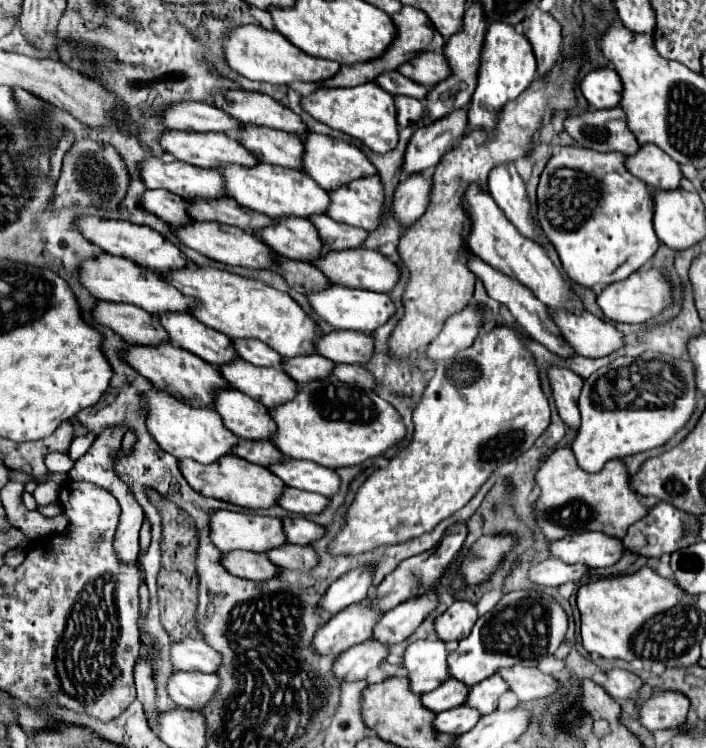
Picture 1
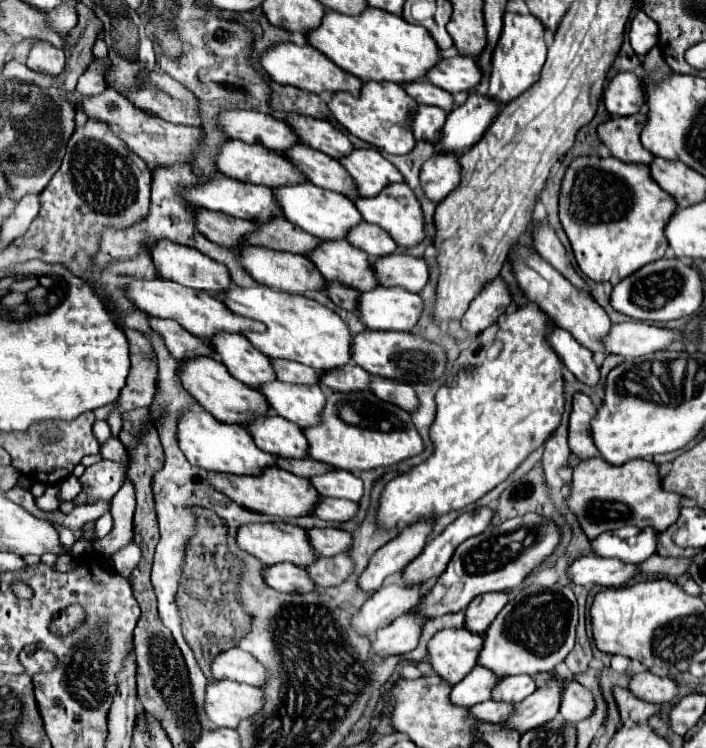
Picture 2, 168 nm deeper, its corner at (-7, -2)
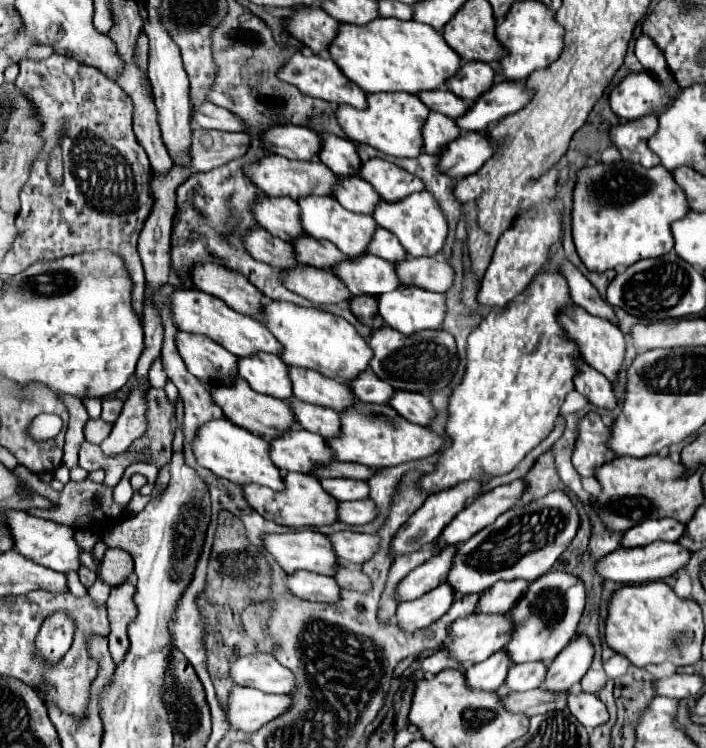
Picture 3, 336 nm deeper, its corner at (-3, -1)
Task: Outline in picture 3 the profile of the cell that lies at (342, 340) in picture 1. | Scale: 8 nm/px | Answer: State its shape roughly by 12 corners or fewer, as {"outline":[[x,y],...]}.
{"outline":[[446,330],[372,332],[370,368],[396,390],[444,390],[458,370]]}

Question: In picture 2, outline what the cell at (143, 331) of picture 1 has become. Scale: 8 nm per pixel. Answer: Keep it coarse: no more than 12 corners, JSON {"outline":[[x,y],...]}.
{"outline":[[148,317],[176,361],[212,355],[176,321]]}

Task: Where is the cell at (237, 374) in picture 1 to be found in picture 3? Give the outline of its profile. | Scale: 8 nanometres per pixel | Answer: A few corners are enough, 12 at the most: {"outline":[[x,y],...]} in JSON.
{"outline":[[288,402],[304,430],[326,440],[340,434],[340,416],[334,410]]}

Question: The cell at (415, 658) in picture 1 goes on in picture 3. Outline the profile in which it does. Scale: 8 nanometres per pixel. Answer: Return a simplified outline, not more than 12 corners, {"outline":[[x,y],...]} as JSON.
{"outline":[[512,614],[458,618],[448,652],[468,664],[506,648]]}

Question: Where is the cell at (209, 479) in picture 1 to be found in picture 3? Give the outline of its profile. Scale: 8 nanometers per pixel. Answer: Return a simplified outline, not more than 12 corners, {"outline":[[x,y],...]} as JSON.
{"outline":[[290,472],[286,490],[244,486],[264,518],[310,528],[338,522],[338,500],[314,474]]}

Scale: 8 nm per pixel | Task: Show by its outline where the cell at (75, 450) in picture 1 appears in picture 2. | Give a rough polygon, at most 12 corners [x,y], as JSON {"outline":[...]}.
{"outline":[[96,421],[92,427],[100,445],[110,439],[110,427],[106,421]]}

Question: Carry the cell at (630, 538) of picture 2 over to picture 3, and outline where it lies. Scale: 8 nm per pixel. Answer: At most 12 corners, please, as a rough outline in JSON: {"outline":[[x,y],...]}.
{"outline":[[674,518],[646,520],[624,532],[624,548],[656,540],[676,542],[686,524]]}

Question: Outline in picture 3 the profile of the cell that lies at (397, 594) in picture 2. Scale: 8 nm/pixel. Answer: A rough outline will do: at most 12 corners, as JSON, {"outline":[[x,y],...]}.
{"outline":[[450,544],[398,584],[398,602],[420,598],[448,578]]}

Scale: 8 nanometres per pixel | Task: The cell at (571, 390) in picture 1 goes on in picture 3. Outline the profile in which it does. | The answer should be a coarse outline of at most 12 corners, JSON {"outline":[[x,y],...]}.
{"outline":[[594,412],[578,422],[572,464],[580,476],[616,458]]}

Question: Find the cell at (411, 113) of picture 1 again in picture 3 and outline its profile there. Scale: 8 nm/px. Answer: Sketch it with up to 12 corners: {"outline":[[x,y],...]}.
{"outline":[[430,112],[422,136],[424,152],[442,156],[460,136],[456,122]]}

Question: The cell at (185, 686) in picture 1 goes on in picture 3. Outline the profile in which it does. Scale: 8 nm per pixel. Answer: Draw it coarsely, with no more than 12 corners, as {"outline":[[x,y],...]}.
{"outline":[[234,686],[228,720],[256,732],[292,708],[292,698]]}

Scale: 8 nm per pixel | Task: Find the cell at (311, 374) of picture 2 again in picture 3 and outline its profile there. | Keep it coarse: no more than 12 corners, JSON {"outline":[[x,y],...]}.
{"outline":[[290,368],[294,396],[338,414],[354,404],[348,384]]}

